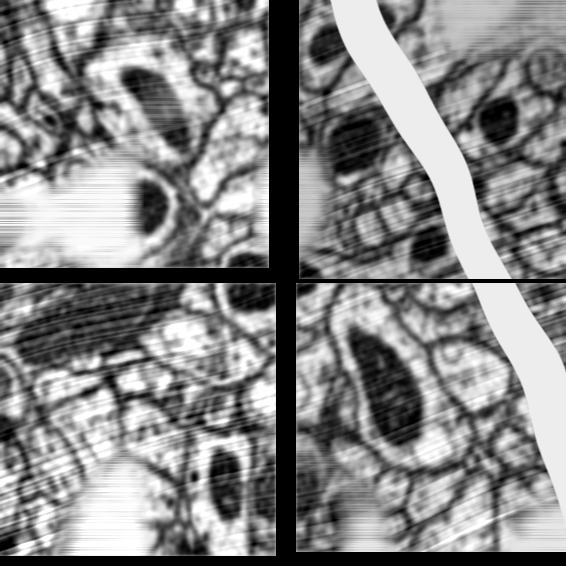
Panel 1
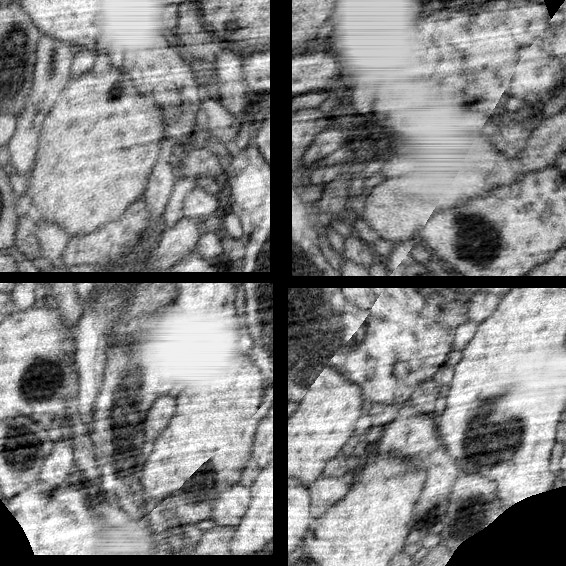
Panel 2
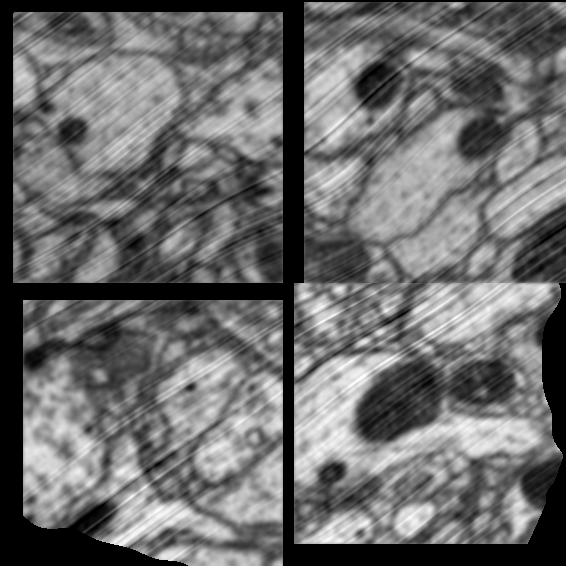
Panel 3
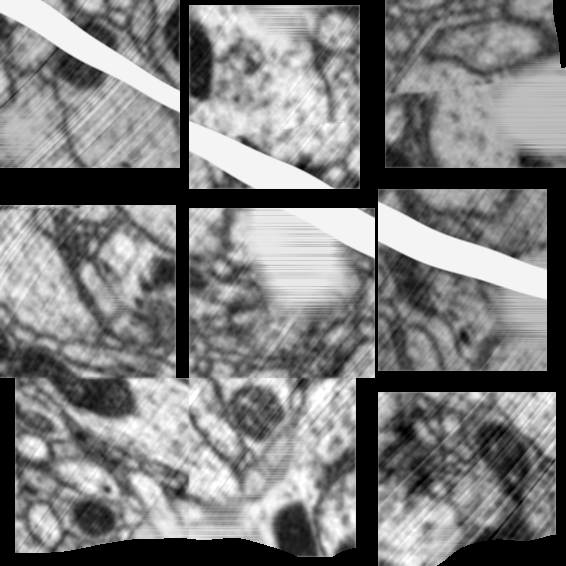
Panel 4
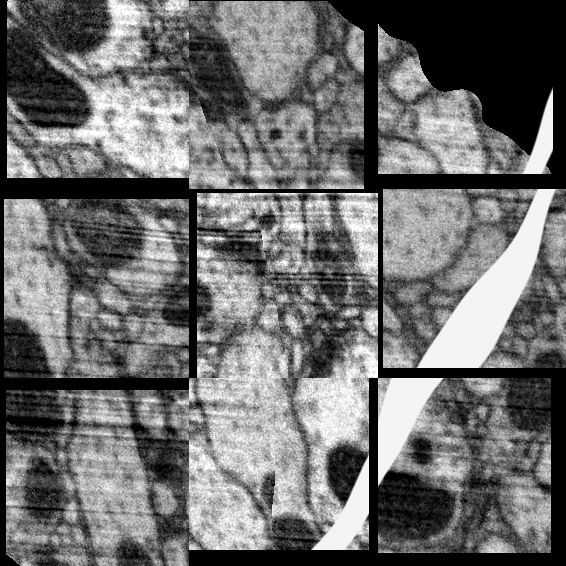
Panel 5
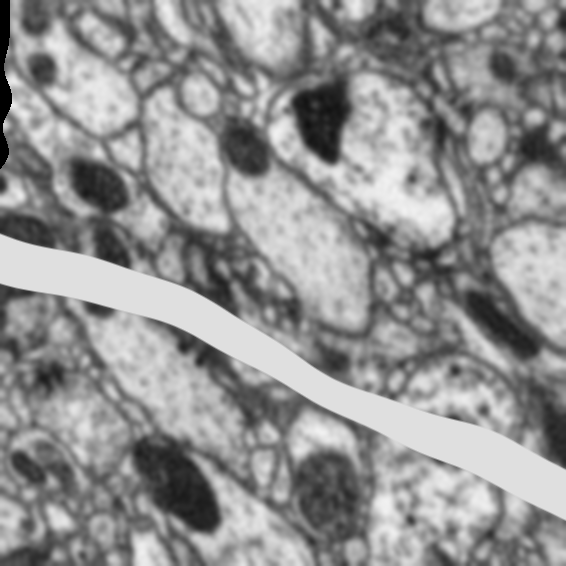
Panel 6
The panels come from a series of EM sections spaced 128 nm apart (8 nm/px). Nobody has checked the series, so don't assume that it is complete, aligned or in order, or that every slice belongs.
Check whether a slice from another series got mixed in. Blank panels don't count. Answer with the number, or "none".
1

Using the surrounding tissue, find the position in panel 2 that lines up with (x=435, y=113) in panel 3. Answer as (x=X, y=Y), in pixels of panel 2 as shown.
(x=150, y=445)

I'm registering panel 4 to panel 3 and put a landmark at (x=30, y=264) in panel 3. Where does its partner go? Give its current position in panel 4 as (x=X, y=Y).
(x=468, y=352)

